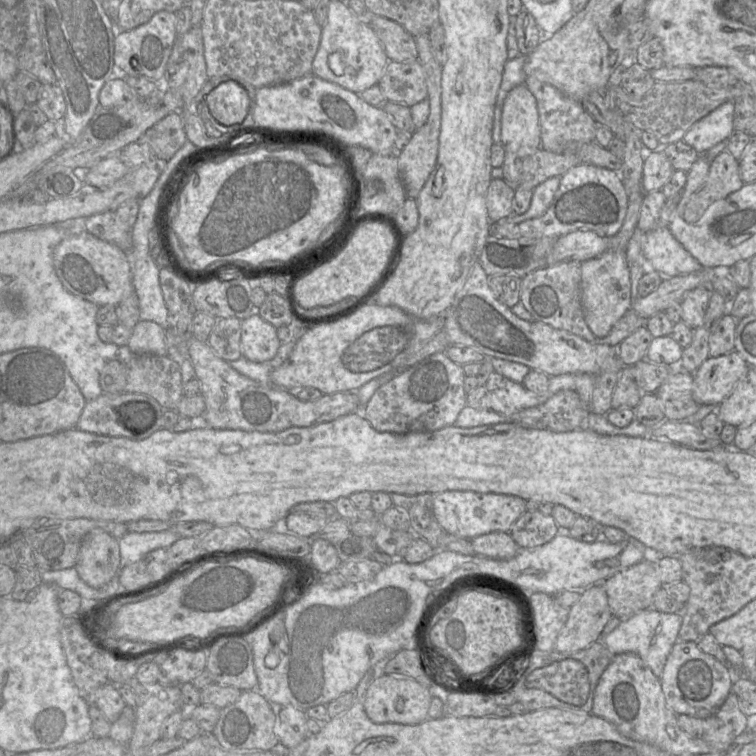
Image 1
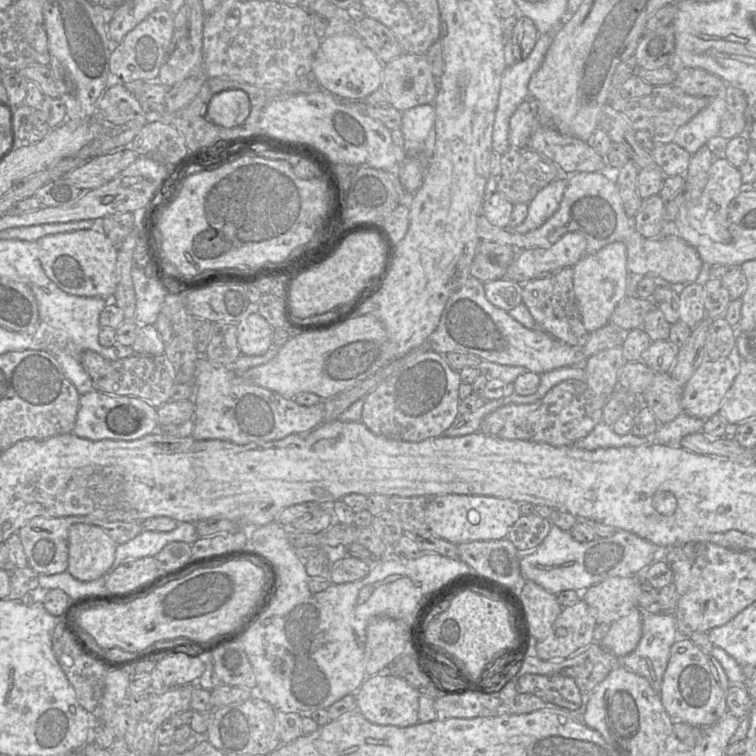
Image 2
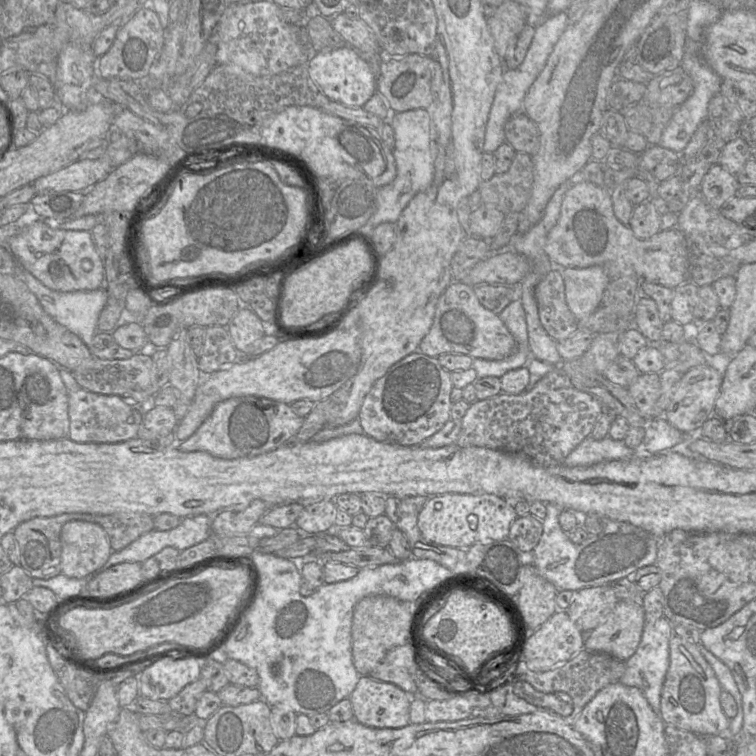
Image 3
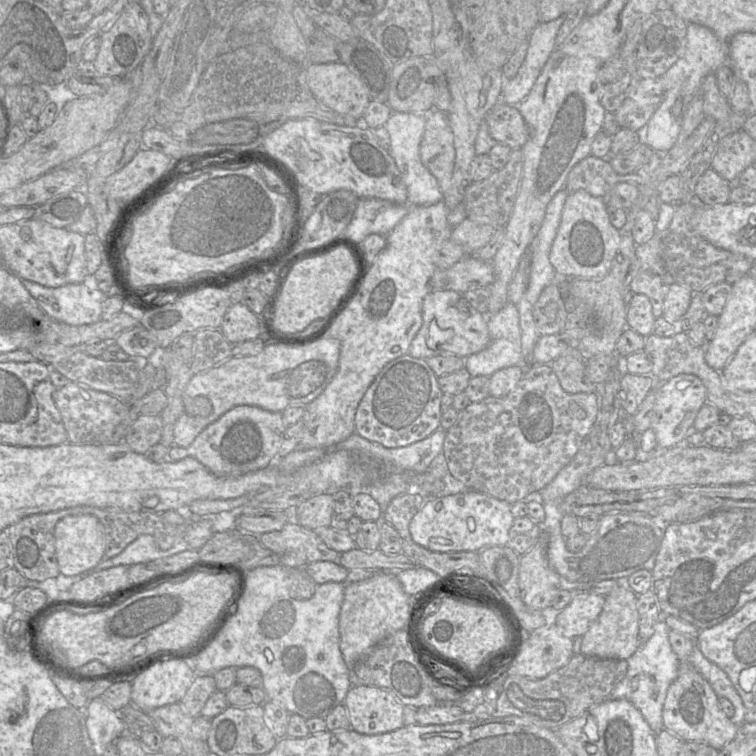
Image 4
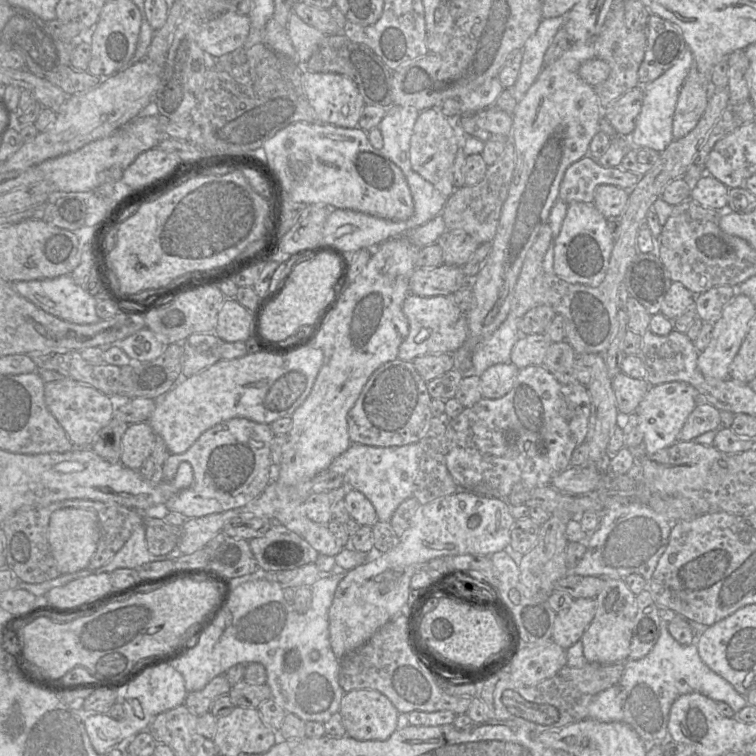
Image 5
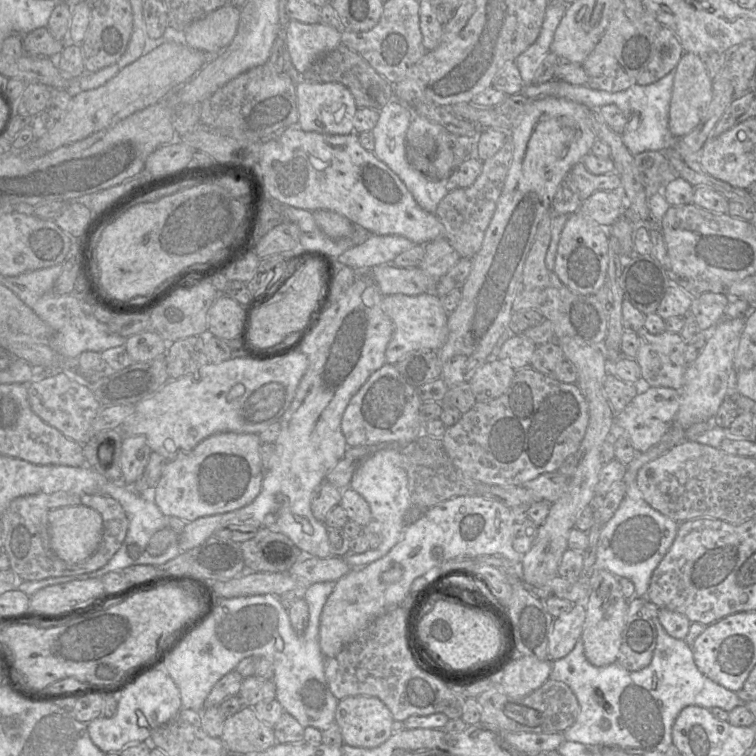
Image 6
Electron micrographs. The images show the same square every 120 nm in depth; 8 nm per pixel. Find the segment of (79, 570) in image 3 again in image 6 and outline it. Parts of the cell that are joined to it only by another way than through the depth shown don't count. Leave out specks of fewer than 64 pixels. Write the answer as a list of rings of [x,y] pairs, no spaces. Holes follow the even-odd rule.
[[[66,506],[48,513],[50,545],[67,564],[87,560],[97,549],[103,534],[101,514],[87,506]]]

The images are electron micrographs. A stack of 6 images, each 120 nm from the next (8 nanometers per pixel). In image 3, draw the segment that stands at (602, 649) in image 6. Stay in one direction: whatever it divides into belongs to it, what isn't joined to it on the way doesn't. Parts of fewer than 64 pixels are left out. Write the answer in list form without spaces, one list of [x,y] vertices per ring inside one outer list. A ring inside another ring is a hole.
[[[619,600],[613,611],[591,632],[584,633],[584,649],[627,661],[637,650],[645,626],[643,607]]]

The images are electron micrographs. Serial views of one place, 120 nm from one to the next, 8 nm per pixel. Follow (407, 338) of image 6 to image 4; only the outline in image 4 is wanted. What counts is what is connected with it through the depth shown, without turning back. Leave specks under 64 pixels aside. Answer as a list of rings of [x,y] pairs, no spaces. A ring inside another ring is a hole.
[[[431,291],[422,303],[423,323],[408,349],[415,358],[426,359],[437,355],[456,355],[467,357],[486,348],[490,342],[487,327],[488,316],[480,313],[463,299],[463,294],[452,291]]]

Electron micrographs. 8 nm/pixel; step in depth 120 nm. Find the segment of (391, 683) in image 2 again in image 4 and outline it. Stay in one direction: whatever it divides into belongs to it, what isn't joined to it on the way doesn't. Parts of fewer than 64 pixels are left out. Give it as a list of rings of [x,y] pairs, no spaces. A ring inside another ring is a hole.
[[[352,686],[342,704],[347,708],[351,729],[360,734],[382,734],[404,726],[404,705],[382,688]]]

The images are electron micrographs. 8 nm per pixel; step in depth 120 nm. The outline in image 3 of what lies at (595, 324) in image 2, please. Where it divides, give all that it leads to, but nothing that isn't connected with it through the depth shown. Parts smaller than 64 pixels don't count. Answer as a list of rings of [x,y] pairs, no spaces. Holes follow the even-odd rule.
[[[604,267],[560,268],[567,305],[578,321],[586,320],[600,305],[610,278]]]

